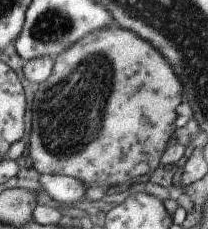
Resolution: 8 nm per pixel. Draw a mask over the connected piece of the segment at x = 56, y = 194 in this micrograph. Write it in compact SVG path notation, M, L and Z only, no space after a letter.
M42 173L39 175L39 183L47 195L63 205L81 204L86 195L85 183L69 175Z

